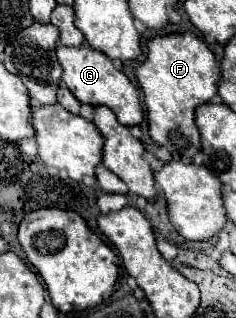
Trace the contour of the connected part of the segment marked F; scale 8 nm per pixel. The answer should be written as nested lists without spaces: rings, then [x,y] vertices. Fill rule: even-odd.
[[[190,31],[158,35],[148,41],[146,61],[138,65],[136,77],[144,93],[150,137],[158,145],[166,147],[172,155],[190,161],[202,149],[200,133],[194,123],[194,109],[198,105],[210,103],[210,99],[218,93],[216,83],[220,81],[220,65],[214,53]]]

